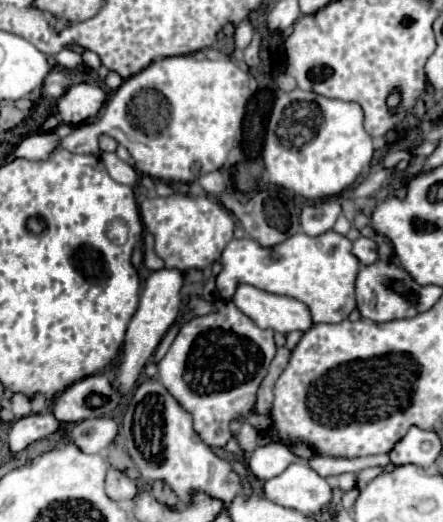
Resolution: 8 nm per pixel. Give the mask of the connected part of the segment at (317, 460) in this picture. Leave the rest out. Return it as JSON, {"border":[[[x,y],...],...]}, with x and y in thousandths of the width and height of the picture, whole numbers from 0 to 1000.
{"border":[[[874,868],[860,872],[837,872],[837,875],[806,875],[806,879],[752,879],[752,875],[729,875],[729,872],[707,872],[702,879],[688,883],[707,902],[716,902],[725,914],[743,918],[743,914],[761,914],[779,902],[806,906],[819,902],[828,895],[874,895],[883,887]]]}

